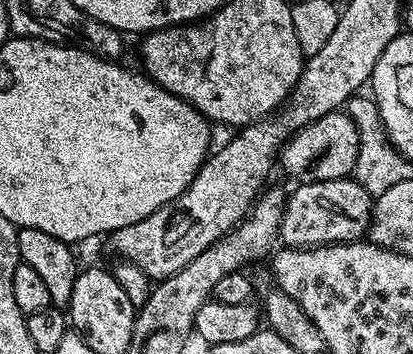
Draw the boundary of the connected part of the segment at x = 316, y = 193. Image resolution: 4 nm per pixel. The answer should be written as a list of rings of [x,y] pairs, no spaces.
[[[341,177],[340,179],[332,179],[331,181],[308,181],[297,186],[295,193],[291,192],[286,199],[286,210],[282,216],[282,232],[280,241],[283,246],[291,249],[313,249],[315,245],[336,245],[343,241],[356,241],[367,236],[370,228],[370,216],[374,214],[375,198],[361,185],[360,182],[350,177]]]

